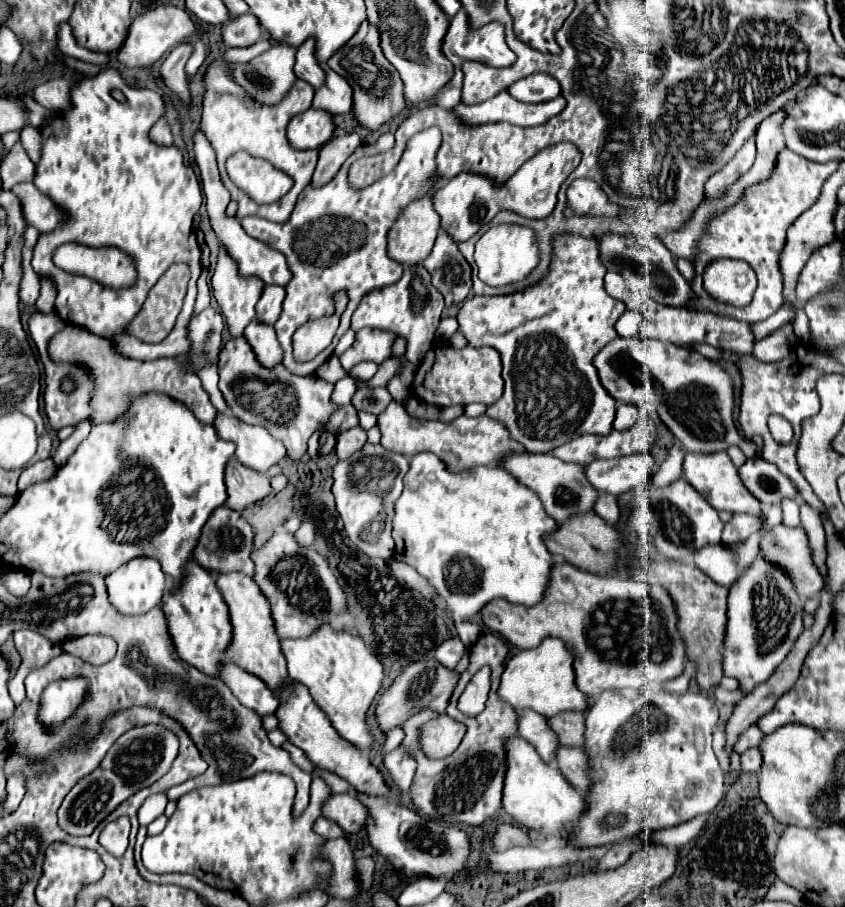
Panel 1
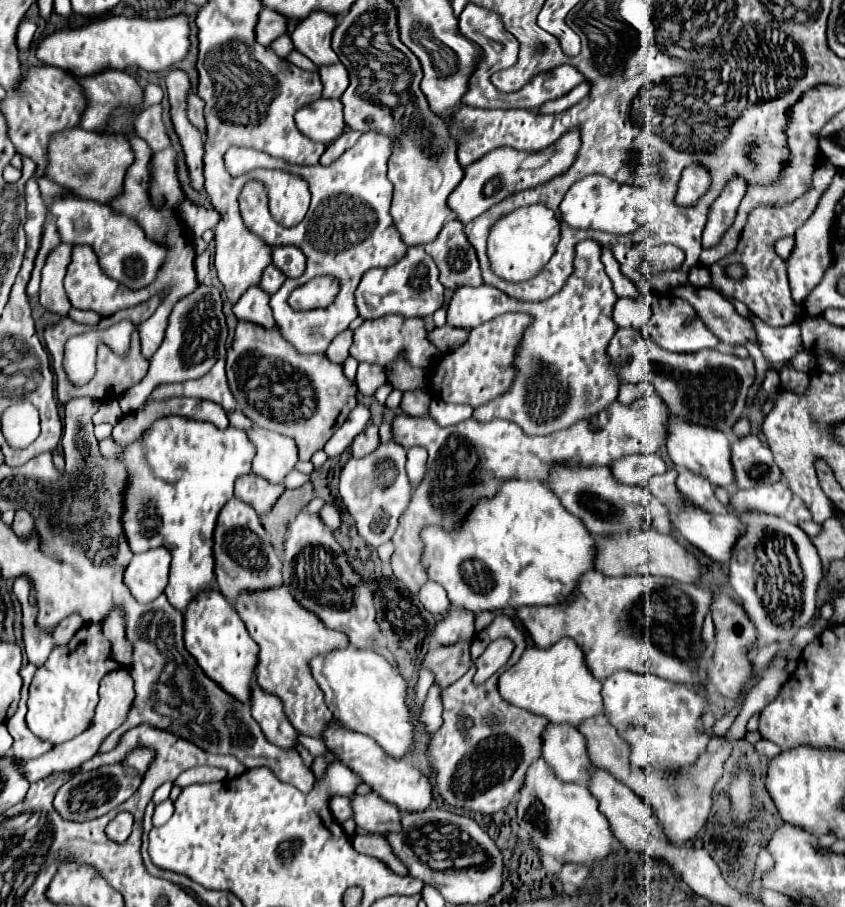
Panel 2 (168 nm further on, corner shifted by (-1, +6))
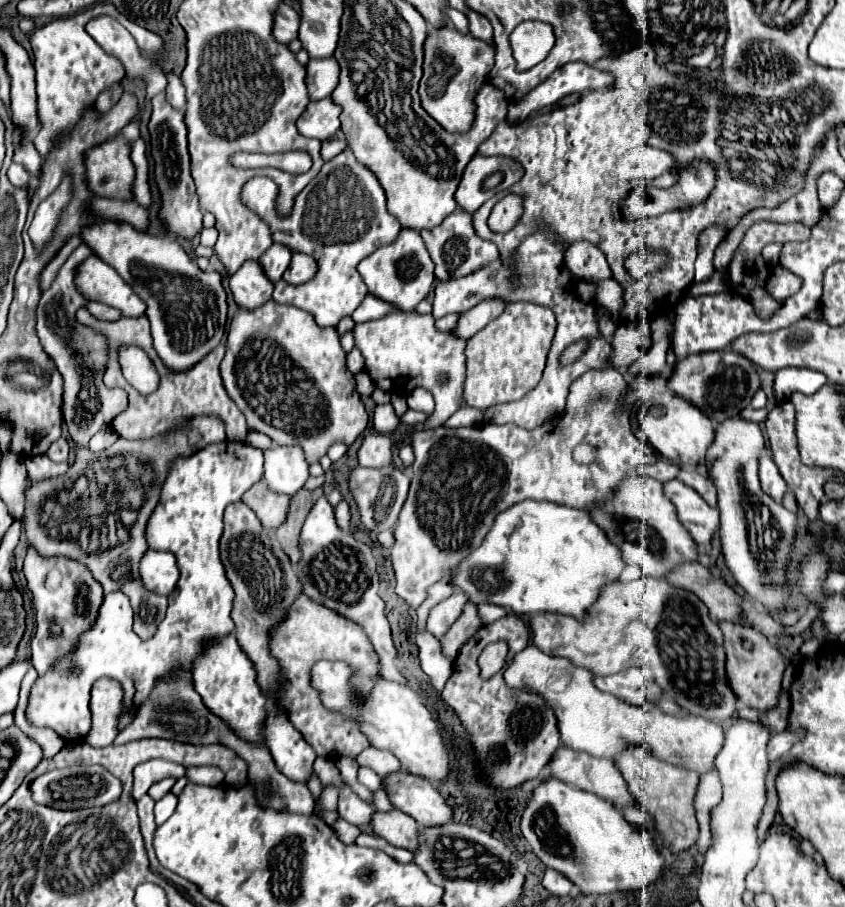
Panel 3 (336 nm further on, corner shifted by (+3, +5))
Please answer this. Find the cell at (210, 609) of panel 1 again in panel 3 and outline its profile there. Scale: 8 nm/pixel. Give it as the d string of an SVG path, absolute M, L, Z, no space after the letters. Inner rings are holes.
M234 634L226 636L226 640L220 640L218 644L210 644L210 648L206 648L194 662L194 688L202 696L206 708L222 718L228 728L242 736L242 740L254 744L264 742L264 720L268 716L266 696L256 682L256 670L250 658L244 656Z

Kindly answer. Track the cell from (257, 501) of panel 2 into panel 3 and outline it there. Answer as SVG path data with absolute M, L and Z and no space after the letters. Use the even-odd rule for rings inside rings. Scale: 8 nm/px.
M264 480L254 484L242 498L244 504L248 504L256 516L260 518L262 526L266 530L278 528L286 516L288 516L288 506L290 506L290 496L282 496L278 492L270 492Z

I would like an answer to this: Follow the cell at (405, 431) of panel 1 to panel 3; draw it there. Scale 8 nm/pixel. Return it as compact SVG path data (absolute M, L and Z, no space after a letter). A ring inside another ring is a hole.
M604 368L604 370L592 370L592 372L586 372L582 374L578 379L572 382L567 397L566 412L564 412L564 418L556 420L556 422L550 422L550 424L544 424L540 428L534 428L534 430L524 430L524 428L518 428L514 424L506 424L506 426L498 426L498 424L484 424L484 426L470 426L470 428L436 428L436 430L422 430L422 432L414 432L412 434L412 448L414 448L414 454L416 454L416 460L412 464L412 484L410 484L410 492L408 492L408 500L406 504L402 506L402 512L400 512L400 518L398 518L398 526L394 528L394 538L396 538L396 544L392 548L392 566L394 566L394 572L396 572L396 594L400 598L404 598L412 608L418 608L424 600L426 600L426 590L436 584L438 580L450 576L450 572L474 550L478 548L478 544L482 544L486 532L492 528L494 524L494 518L504 512L506 508L514 506L516 502L522 502L522 500L528 500L528 498L534 498L534 500L550 500L550 502L556 502L556 504L564 504L564 506L570 506L570 508L580 508L580 510L588 510L592 508L594 504L604 504L606 500L610 500L616 492L616 488L620 486L622 480L626 480L630 474L634 474L640 466L646 466L646 464L652 464L656 462L656 452L650 444L642 442L640 438L636 438L632 434L632 428L630 428L630 414L628 412L622 412L622 414L614 414L620 406L620 400L622 400L622 392L626 390L626 380L624 376L616 370L616 368ZM580 444L588 444L594 448L596 452L596 460L590 462L590 464L580 464L574 460L572 452L576 446Z

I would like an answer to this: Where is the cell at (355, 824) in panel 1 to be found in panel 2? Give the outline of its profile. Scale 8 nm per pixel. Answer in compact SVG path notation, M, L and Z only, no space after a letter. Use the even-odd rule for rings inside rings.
M374 791L366 795L352 795L354 821L368 833L386 833L400 829L400 809L380 799Z

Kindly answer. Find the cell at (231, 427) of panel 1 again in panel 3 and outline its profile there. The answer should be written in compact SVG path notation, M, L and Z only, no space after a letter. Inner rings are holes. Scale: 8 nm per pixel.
M272 446L264 452L264 480L270 490L294 496L310 478L308 462L298 446Z

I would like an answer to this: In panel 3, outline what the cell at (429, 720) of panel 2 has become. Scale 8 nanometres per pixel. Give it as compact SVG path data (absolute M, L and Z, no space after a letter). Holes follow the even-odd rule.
M428 630L416 634L416 646L422 670L430 676L432 686L440 692L452 674L452 660L446 660L438 638L432 636Z

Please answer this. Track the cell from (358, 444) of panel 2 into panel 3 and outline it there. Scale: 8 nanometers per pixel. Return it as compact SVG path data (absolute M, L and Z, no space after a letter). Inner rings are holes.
M372 432L364 436L364 442L358 450L358 462L364 468L384 468L394 464L392 456L392 440L386 434Z

